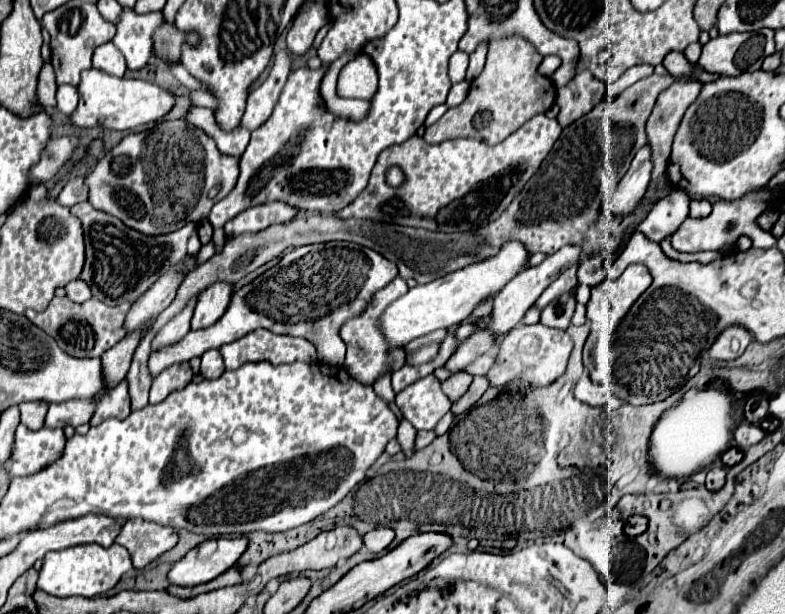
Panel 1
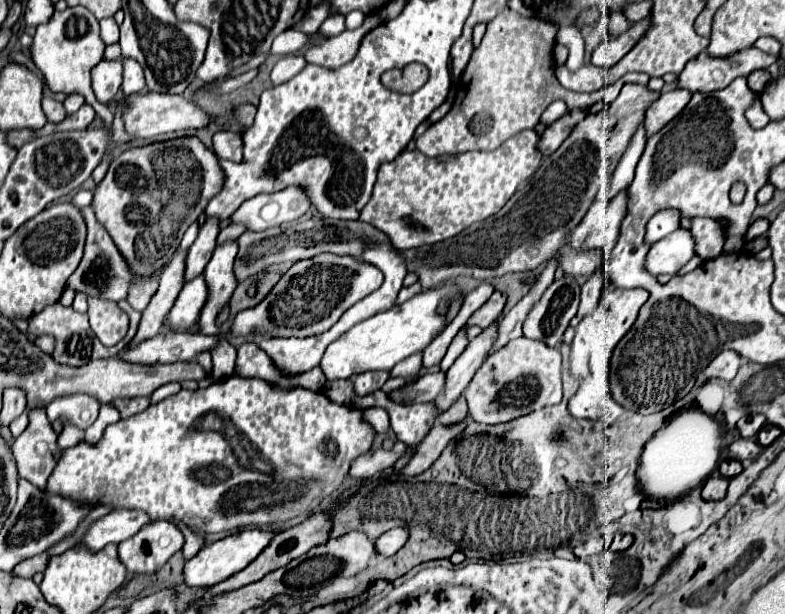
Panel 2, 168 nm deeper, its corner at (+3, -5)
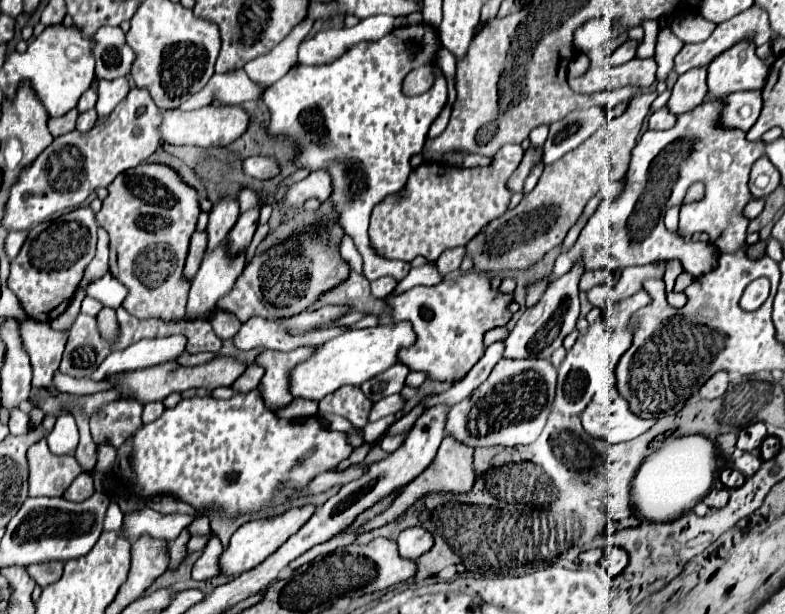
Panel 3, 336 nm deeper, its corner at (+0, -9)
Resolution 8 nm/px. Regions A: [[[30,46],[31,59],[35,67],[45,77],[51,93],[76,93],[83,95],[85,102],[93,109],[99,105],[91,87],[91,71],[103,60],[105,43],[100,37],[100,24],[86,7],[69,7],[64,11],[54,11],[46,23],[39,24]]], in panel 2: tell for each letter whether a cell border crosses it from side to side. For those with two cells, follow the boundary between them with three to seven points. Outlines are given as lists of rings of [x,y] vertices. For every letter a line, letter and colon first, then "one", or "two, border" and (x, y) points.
A: one

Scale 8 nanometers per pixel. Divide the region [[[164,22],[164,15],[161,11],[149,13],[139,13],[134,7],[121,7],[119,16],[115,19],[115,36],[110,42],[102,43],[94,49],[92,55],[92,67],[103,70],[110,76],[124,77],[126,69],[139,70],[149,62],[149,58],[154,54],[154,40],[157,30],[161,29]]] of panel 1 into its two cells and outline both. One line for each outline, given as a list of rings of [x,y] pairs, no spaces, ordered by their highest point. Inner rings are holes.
[[[121,7],[113,23],[115,36],[111,41],[122,52],[129,70],[139,70],[149,62],[154,54],[157,30],[161,29],[163,22],[161,11],[139,13],[134,7]]]
[[[112,41],[102,43],[94,49],[91,63],[93,68],[103,70],[110,76],[124,77],[127,69],[127,62],[122,52],[114,46]]]

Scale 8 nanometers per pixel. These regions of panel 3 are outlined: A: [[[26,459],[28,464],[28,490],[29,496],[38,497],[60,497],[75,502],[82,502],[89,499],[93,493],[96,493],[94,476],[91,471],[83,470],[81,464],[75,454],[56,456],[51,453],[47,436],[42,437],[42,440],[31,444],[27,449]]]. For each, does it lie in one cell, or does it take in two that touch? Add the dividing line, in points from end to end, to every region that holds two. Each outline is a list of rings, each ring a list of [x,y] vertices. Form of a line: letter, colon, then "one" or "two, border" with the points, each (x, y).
A: two, border (83, 470), (71, 482), (63, 492), (63, 495)

